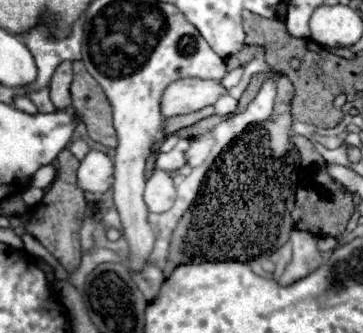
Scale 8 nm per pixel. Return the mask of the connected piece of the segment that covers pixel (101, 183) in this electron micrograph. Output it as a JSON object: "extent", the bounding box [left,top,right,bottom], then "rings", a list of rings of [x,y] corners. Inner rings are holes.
{"extent":[78,149,112,193],"rings":[[[90,149],[78,169],[78,185],[84,191],[106,193],[112,187],[112,157],[104,151]]]}

